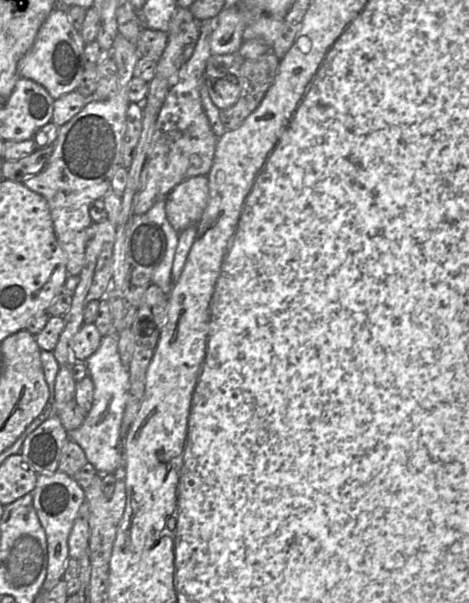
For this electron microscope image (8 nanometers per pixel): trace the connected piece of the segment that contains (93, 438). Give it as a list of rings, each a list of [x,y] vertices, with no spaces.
[[[117,335],[103,336],[97,351],[86,360],[88,376],[94,383],[91,410],[82,425],[69,431],[69,439],[84,451],[86,458],[100,474],[115,473],[123,467],[122,420],[130,388],[129,370],[120,357]]]

